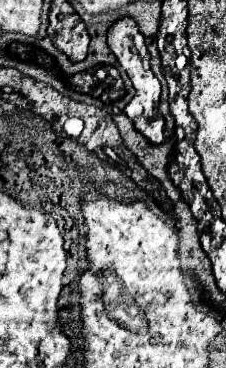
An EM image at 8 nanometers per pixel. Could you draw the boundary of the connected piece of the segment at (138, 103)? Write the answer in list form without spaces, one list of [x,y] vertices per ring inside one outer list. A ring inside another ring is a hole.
[[[122,18],[118,20],[110,32],[108,32],[108,44],[110,50],[116,54],[118,62],[122,64],[122,68],[128,72],[134,88],[136,88],[136,96],[130,100],[130,104],[126,106],[126,116],[134,122],[136,130],[150,142],[150,144],[164,144],[166,136],[164,136],[164,118],[158,112],[158,100],[160,100],[160,82],[154,76],[154,72],[150,70],[150,54],[146,50],[146,42],[144,36],[140,34],[136,22],[132,18]]]

